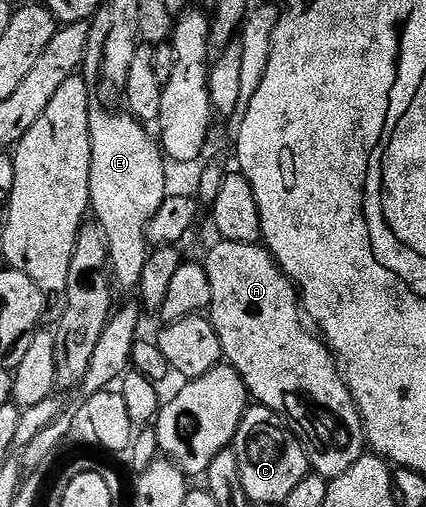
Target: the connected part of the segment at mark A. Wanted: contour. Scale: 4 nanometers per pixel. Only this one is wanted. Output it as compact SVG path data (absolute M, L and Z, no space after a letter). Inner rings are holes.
M258 243L218 244L207 253L204 266L208 281L212 281L212 301L208 318L219 335L222 354L229 366L235 367L246 383L246 390L259 404L272 409L286 420L286 426L302 443L315 475L323 475L329 481L348 473L352 465L364 453L367 446L366 430L362 427L362 415L335 356L329 346L317 334L306 331L302 324L304 311L300 306L300 292L292 280L265 246Z

